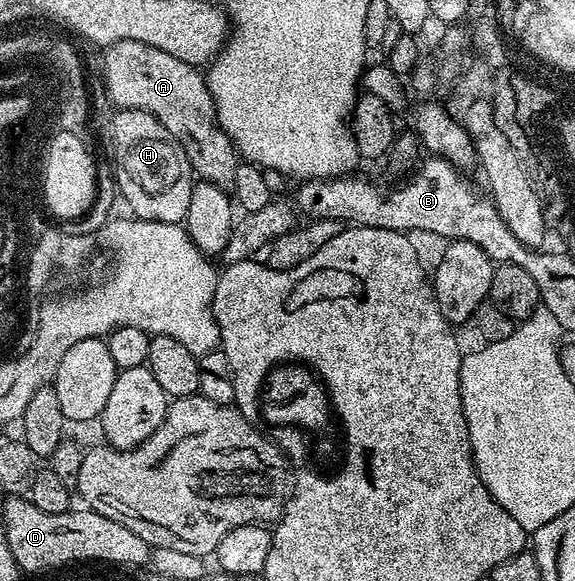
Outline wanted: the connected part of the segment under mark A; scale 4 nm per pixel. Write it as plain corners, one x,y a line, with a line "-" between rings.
119,41
119,48
105,53
103,81
116,110
140,109
153,116
181,143
198,180
208,181
228,191
234,190
241,154
229,134
219,126
219,112
207,86
206,76
196,66
181,63
149,43

